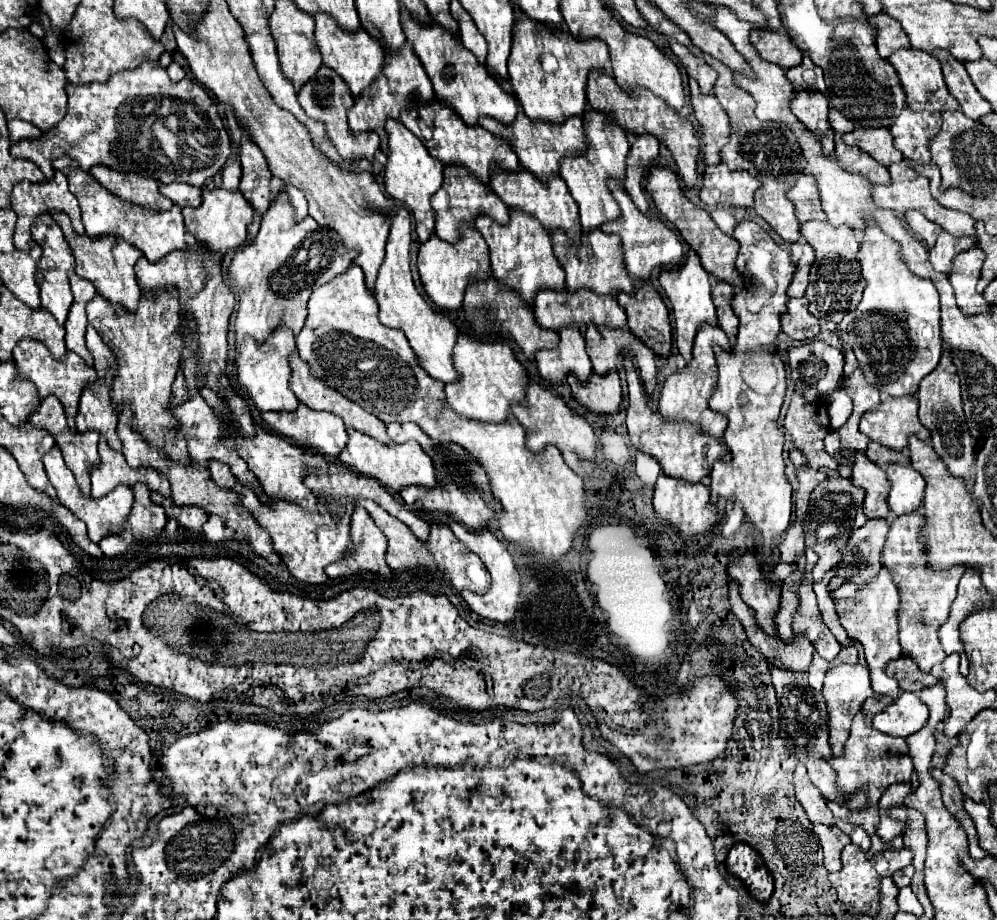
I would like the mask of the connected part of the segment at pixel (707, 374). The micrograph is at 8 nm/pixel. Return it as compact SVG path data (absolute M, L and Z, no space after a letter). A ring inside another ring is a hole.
M710 324L700 326L700 330L696 334L696 342L694 342L694 358L684 368L684 372L678 372L678 374L672 374L672 376L666 378L666 382L662 386L662 392L660 392L658 410L660 410L664 420L680 420L680 422L696 424L696 426L702 428L702 432L706 436L722 440L728 420L726 416L716 414L708 408L708 400L714 392L714 386L718 384L718 368L716 368L716 356L714 356L714 344L716 342L720 342L720 346L730 344L722 328L710 326Z

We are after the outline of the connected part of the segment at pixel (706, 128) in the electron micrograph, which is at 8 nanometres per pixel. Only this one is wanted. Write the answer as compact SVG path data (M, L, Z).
M690 80L690 100L692 100L694 116L700 124L700 140L702 140L700 152L704 156L704 164L706 166L720 164L718 152L730 138L728 116L722 110L716 96L712 94L702 96L696 80Z

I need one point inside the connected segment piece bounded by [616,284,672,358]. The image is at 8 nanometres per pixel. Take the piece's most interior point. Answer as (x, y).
(647, 316)

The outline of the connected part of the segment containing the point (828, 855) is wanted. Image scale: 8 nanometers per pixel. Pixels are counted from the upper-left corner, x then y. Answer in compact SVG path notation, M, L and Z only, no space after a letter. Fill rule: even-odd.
M812 824L812 832L820 838L822 850L824 850L824 866L828 868L828 872L838 872L842 868L840 864L840 850L850 844L850 838L840 832L840 828L832 826L824 826L824 824Z

